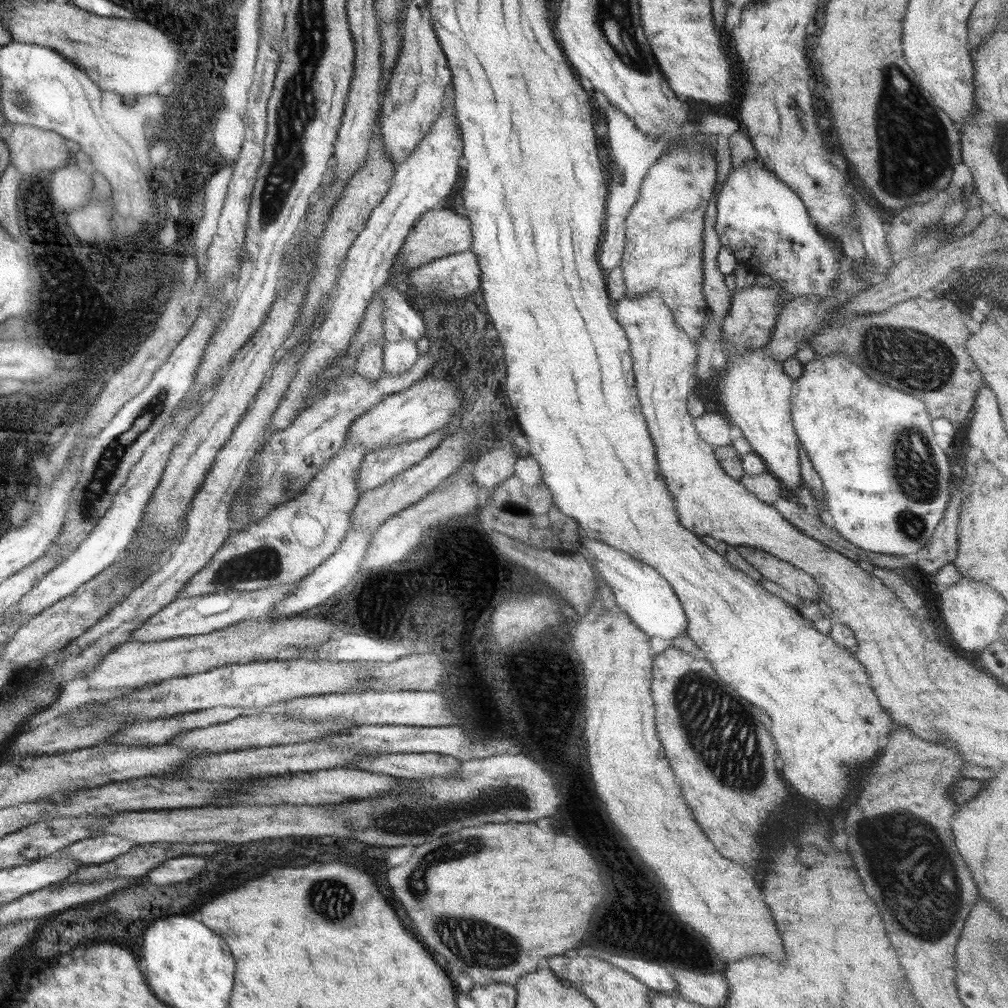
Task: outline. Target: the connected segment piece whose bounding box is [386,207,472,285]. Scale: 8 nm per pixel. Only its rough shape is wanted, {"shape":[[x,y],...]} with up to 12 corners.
{"shape":[[441,207],[424,212],[397,252],[417,269],[468,251],[470,219]]}

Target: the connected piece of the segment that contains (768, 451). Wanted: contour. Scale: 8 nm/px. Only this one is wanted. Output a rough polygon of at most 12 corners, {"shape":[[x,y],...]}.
{"shape":[[766,348],[734,356],[721,411],[791,496],[795,380]]}

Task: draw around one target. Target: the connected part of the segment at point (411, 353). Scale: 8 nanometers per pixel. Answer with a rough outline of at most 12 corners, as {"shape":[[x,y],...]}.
{"shape":[[416,340],[383,344],[383,372],[404,374],[419,359]]}

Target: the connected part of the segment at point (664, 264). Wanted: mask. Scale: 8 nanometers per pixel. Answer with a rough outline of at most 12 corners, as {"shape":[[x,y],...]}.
{"shape":[[672,146],[641,182],[619,262],[702,340],[716,155]]}

